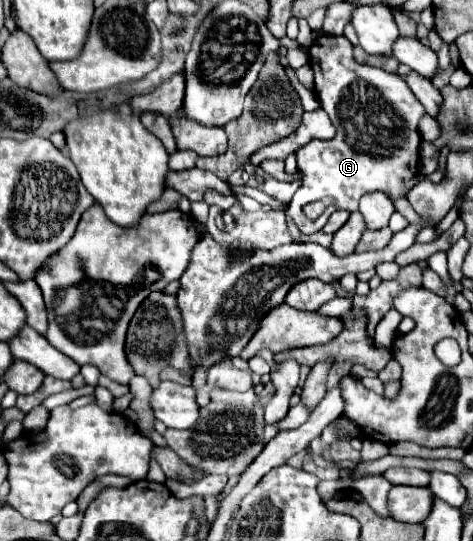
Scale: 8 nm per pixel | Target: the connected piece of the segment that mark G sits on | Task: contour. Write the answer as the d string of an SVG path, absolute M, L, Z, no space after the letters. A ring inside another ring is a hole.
M319 36L309 48L309 64L315 72L317 100L333 120L337 134L333 140L313 140L297 150L297 166L303 172L303 184L289 202L287 212L303 234L319 232L335 210L355 212L359 208L359 198L367 192L385 190L391 194L391 200L407 194L407 182L419 170L421 136L417 124L425 116L425 108L421 106L421 102L417 102L417 98L413 98L413 92L409 90L409 86L405 86L405 80L381 68L357 64L353 58L353 46L345 36ZM325 198L331 202L325 206L323 214L315 222L309 220L303 212L303 206Z

